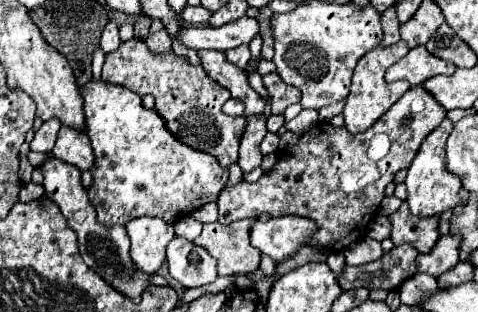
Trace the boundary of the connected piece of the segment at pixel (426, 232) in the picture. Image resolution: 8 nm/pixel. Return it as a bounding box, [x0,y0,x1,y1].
[388,201,440,253]

